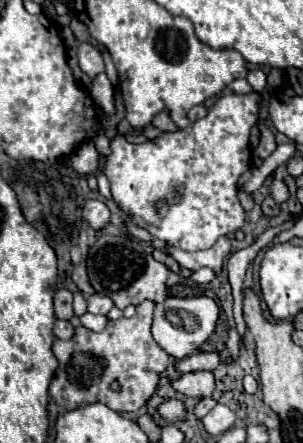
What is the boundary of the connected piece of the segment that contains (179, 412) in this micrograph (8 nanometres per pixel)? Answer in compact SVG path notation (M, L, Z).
M169 398L165 402L161 402L157 406L157 412L163 420L167 422L181 422L181 420L187 420L187 408L185 408L185 402L177 400L177 398Z

